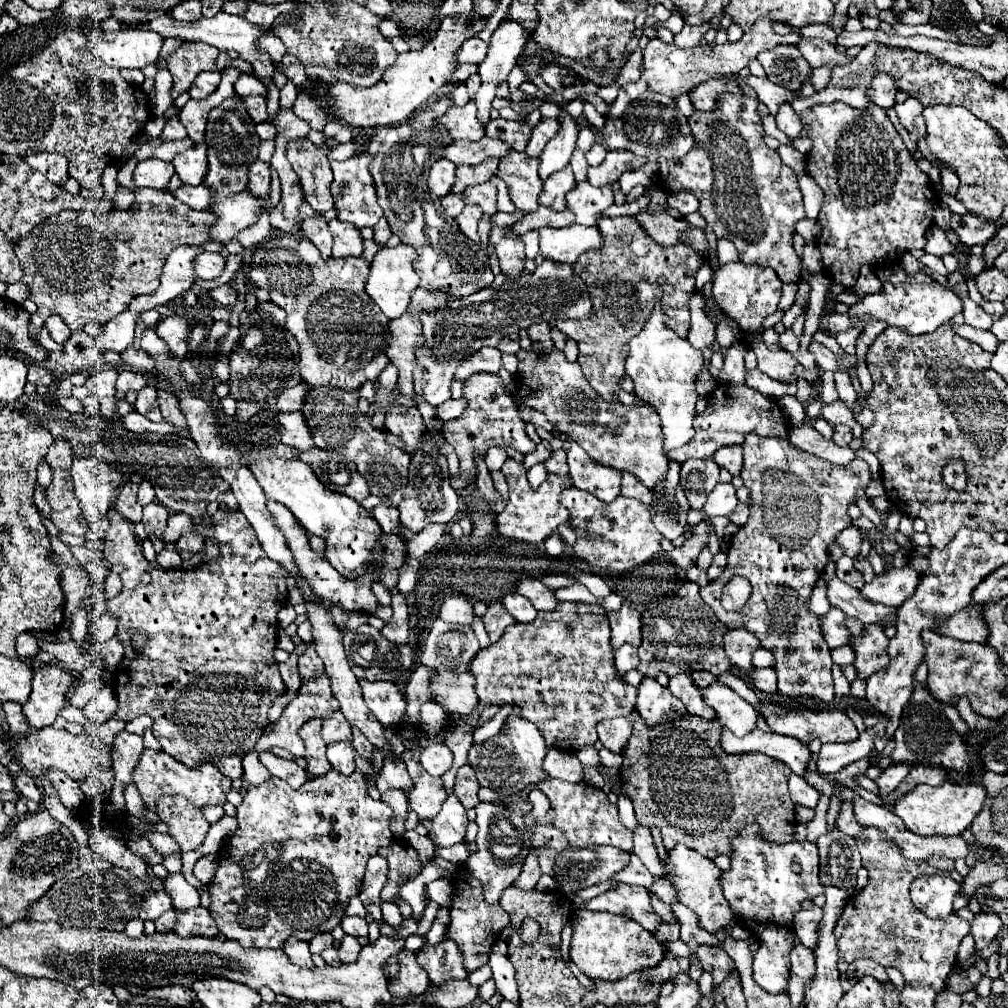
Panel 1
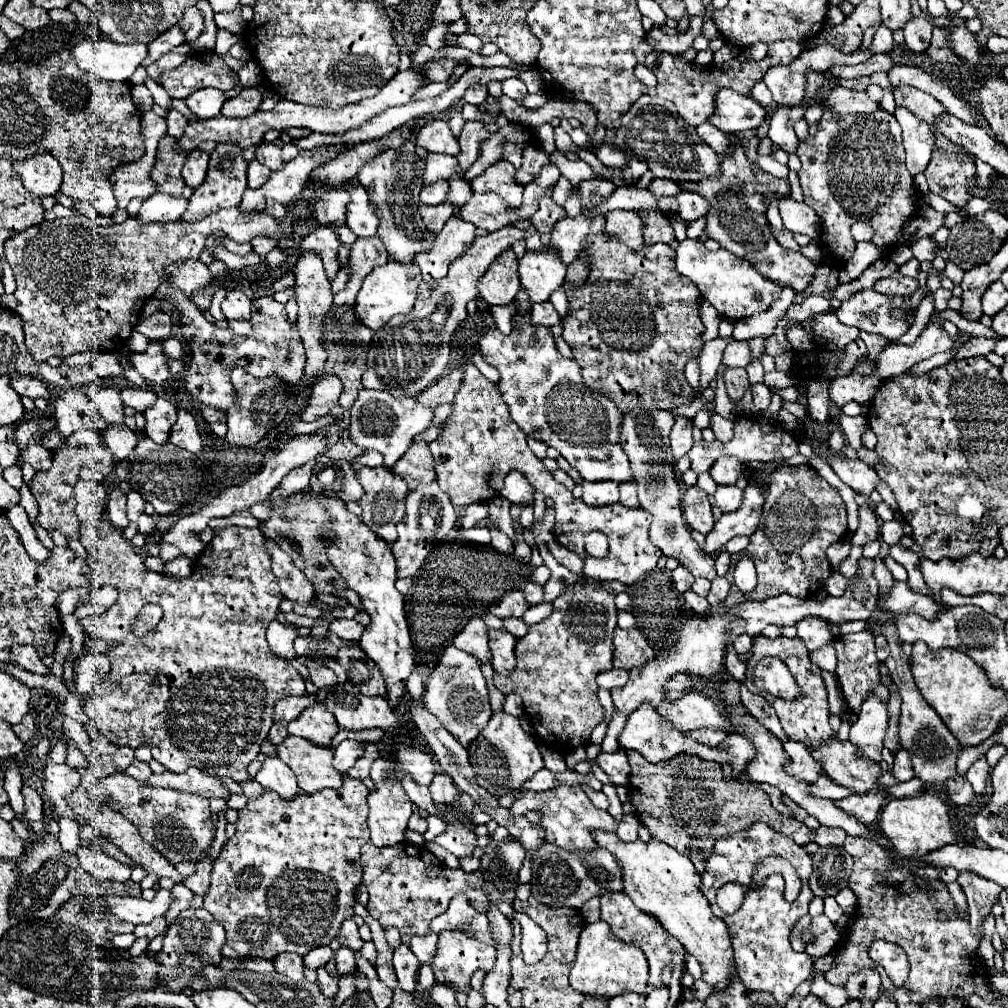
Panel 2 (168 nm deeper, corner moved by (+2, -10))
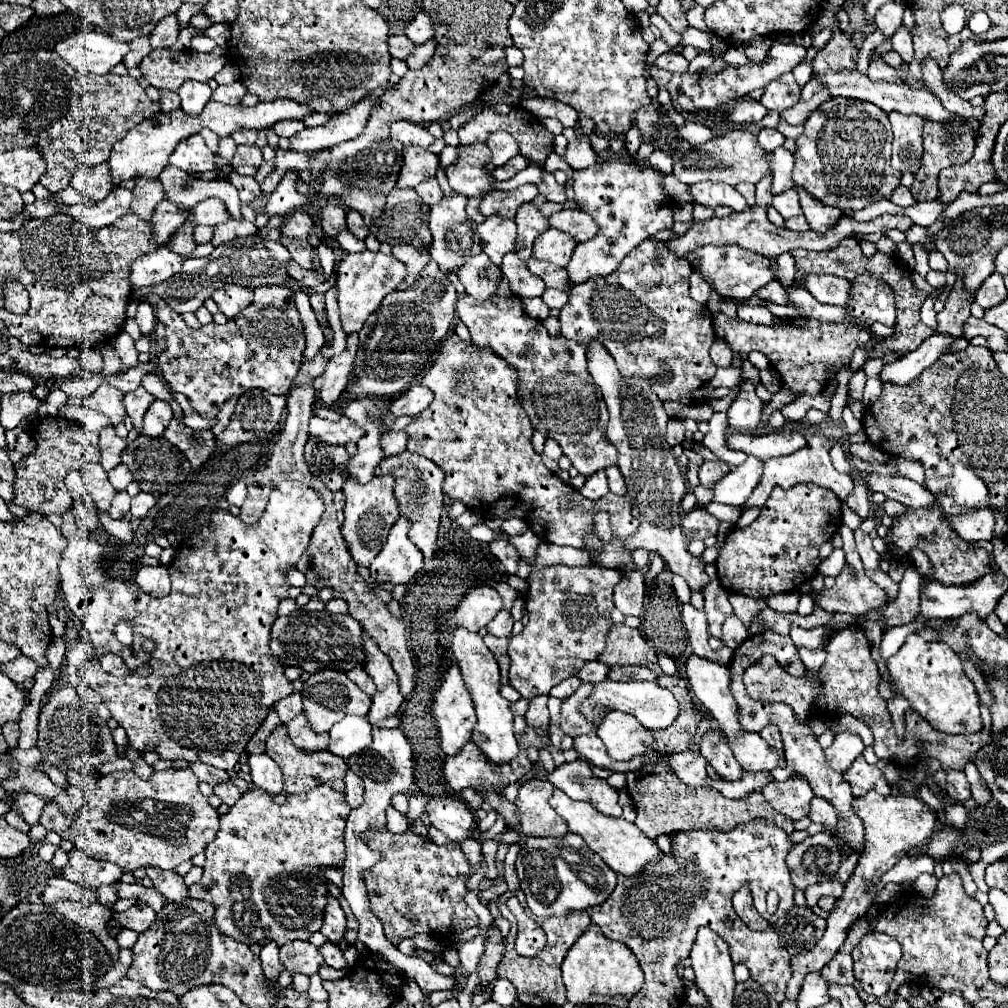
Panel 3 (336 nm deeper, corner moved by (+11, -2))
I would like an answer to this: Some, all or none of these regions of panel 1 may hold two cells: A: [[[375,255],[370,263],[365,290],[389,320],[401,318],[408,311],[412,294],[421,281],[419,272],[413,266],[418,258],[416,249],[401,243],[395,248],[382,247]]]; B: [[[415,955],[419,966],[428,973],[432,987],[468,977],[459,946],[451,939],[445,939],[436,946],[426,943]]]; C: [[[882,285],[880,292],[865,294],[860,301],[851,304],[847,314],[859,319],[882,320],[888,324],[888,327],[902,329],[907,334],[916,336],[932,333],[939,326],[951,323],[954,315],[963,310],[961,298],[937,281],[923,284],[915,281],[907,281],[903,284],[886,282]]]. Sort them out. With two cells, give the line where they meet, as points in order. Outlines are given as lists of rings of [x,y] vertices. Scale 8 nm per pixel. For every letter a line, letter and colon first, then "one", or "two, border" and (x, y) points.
A: one
B: one
C: one

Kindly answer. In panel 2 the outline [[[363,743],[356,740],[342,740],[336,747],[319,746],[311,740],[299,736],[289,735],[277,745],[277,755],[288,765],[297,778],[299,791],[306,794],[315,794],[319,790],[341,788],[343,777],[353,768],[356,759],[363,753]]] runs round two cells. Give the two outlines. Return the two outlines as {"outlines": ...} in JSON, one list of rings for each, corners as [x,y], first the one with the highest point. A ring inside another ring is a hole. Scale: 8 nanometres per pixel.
{"outlines":[[[[289,735],[277,745],[277,751],[280,760],[296,775],[301,793],[342,787],[344,776],[332,766],[335,747],[319,746],[306,738]]],[[[342,740],[335,747],[332,766],[339,775],[346,776],[348,771],[353,768],[356,759],[363,753],[363,743],[356,740]]]]}

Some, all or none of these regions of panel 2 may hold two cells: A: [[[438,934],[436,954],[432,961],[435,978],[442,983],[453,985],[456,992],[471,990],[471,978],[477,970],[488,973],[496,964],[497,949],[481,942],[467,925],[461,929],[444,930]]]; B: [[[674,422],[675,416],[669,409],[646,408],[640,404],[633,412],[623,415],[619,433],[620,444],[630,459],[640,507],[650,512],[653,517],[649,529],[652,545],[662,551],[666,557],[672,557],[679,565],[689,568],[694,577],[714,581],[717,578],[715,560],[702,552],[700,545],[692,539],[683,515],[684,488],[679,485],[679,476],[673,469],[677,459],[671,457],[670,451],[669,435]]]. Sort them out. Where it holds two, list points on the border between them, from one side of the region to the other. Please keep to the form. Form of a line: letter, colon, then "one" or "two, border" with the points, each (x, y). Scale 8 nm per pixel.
A: one
B: one

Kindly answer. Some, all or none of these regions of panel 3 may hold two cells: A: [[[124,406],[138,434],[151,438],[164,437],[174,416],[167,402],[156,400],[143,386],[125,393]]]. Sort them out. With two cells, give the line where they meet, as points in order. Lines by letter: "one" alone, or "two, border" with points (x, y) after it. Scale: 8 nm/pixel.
A: two, border (155, 400), (144, 413), (142, 434)

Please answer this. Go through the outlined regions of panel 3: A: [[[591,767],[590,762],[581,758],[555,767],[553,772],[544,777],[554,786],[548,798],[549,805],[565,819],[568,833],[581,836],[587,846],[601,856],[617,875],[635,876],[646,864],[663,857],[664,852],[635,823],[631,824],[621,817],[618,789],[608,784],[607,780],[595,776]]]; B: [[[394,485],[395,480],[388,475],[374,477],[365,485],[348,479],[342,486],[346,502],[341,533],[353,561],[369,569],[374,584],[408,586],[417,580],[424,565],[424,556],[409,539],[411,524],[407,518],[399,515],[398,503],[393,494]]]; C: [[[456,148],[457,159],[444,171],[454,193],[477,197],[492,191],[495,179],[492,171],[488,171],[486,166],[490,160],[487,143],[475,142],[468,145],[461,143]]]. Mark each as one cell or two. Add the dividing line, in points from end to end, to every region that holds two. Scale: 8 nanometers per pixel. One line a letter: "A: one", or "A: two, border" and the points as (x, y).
A: two, border (554, 787), (559, 787), (573, 799), (590, 803), (606, 815), (620, 817)
B: two, border (400, 516), (390, 528), (380, 551), (372, 559), (368, 567)
C: one

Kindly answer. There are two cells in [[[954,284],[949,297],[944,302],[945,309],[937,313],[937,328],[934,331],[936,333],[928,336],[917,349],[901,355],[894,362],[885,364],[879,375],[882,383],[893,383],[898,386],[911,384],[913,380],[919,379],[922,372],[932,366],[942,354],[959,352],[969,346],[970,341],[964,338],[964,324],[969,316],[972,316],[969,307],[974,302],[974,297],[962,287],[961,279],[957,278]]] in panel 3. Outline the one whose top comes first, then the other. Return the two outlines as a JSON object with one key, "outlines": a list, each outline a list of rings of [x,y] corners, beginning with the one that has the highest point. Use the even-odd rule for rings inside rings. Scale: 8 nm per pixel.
{"outlines":[[[[958,279],[953,285],[949,297],[944,302],[942,312],[937,313],[938,335],[949,335],[950,339],[964,337],[964,324],[971,315],[969,307],[974,302],[974,297],[962,287],[962,280]]],[[[932,334],[917,349],[901,355],[894,362],[885,364],[879,379],[882,383],[893,383],[898,386],[911,384],[913,380],[919,379],[922,372],[932,366],[942,354],[959,352],[969,344],[970,341],[964,337],[950,339],[949,335]]]]}

